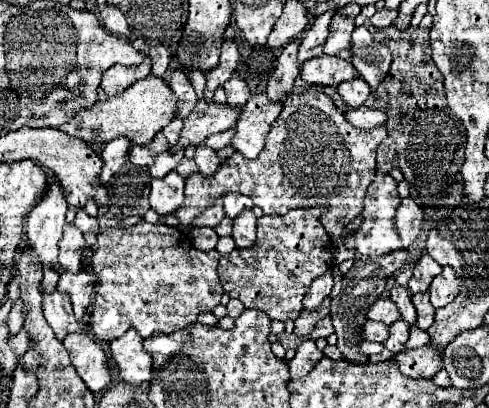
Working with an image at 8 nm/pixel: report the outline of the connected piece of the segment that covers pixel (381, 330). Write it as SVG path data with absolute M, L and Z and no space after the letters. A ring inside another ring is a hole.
M368 320L364 326L364 338L368 342L384 342L388 338L388 326Z

